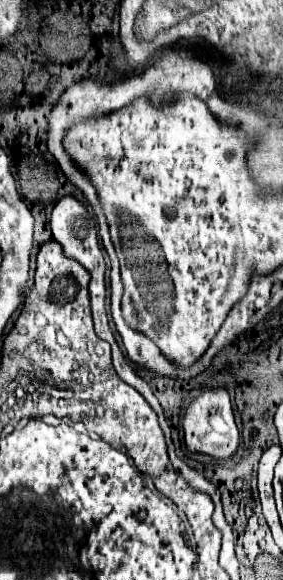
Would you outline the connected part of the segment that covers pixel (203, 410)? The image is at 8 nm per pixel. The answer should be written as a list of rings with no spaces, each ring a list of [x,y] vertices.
[[[205,391],[195,401],[189,403],[185,417],[185,445],[191,453],[203,453],[213,459],[231,459],[239,449],[239,429],[233,419],[233,407],[227,391]]]

